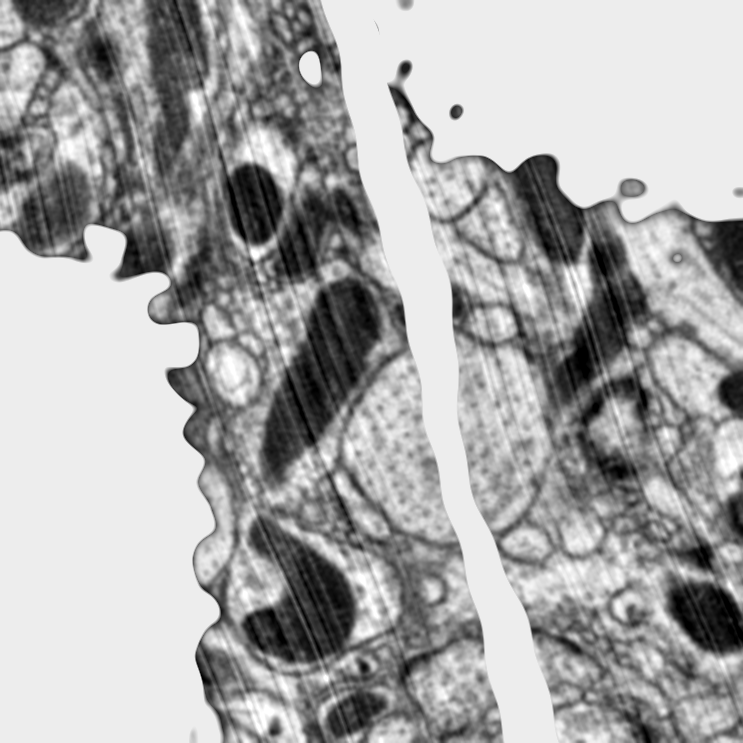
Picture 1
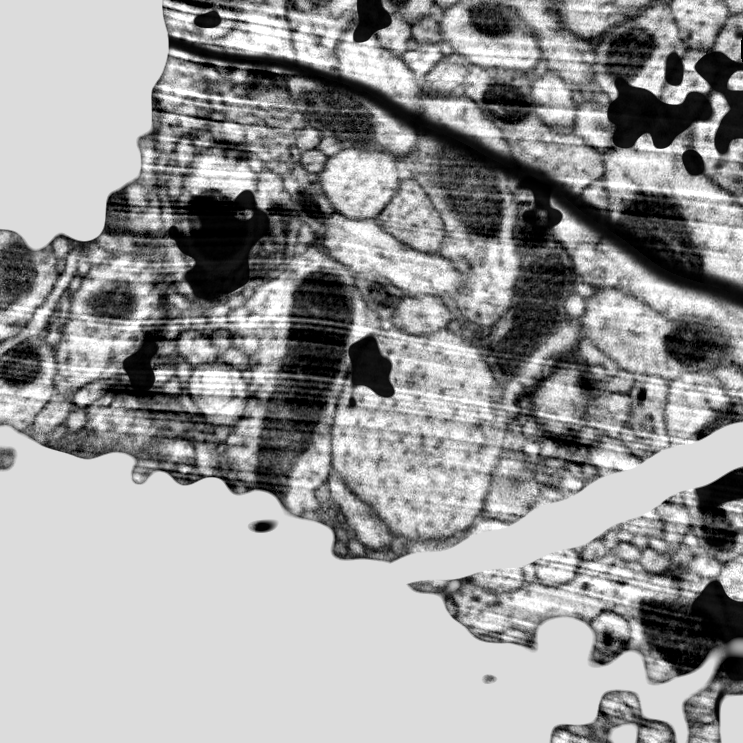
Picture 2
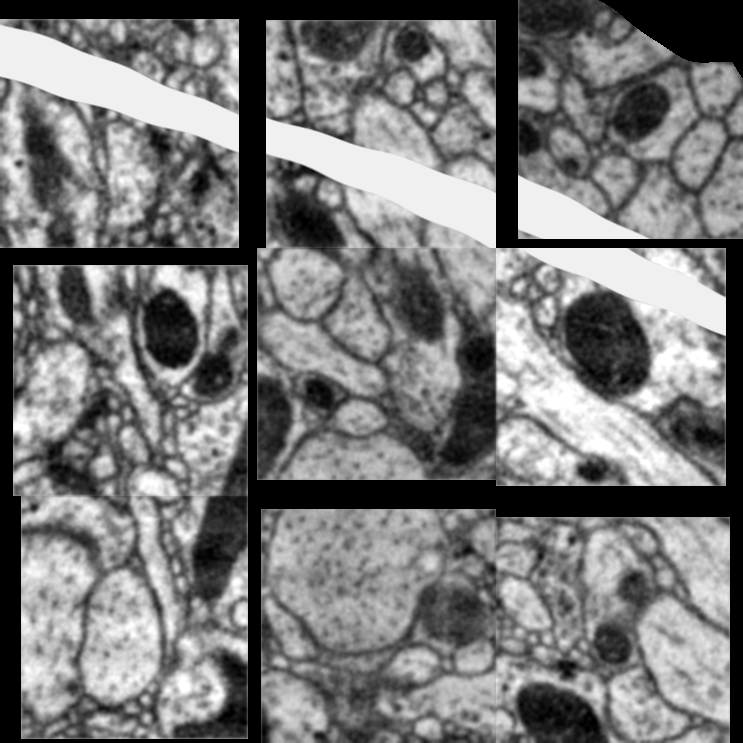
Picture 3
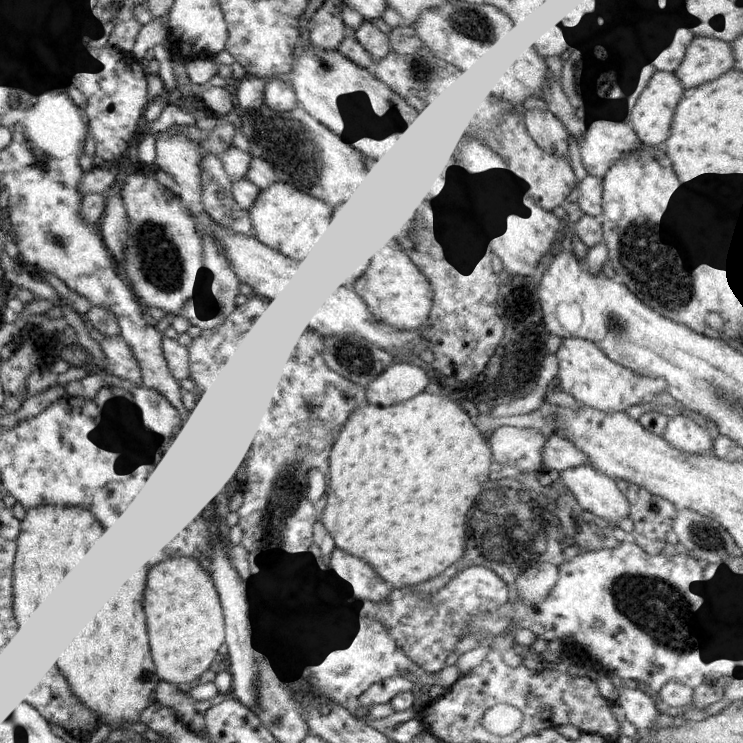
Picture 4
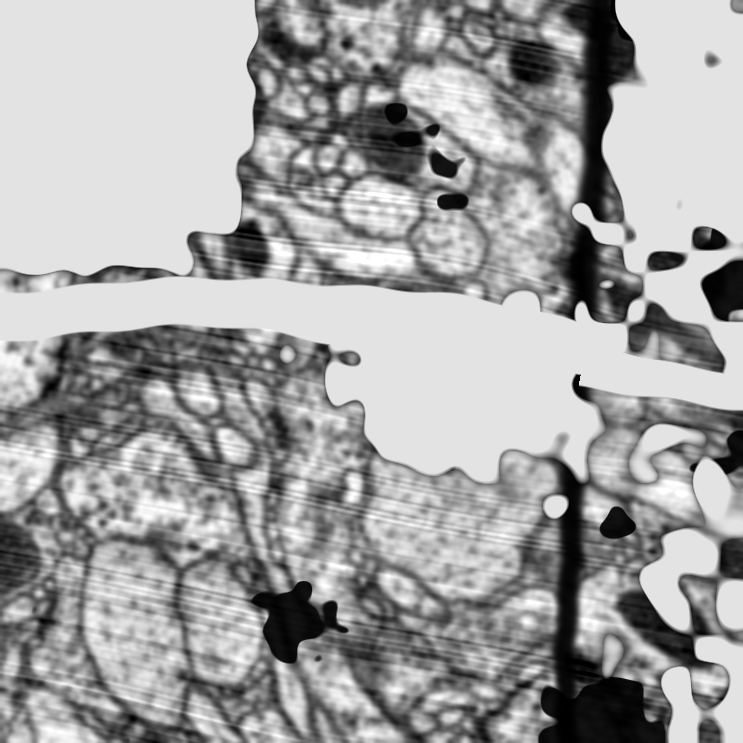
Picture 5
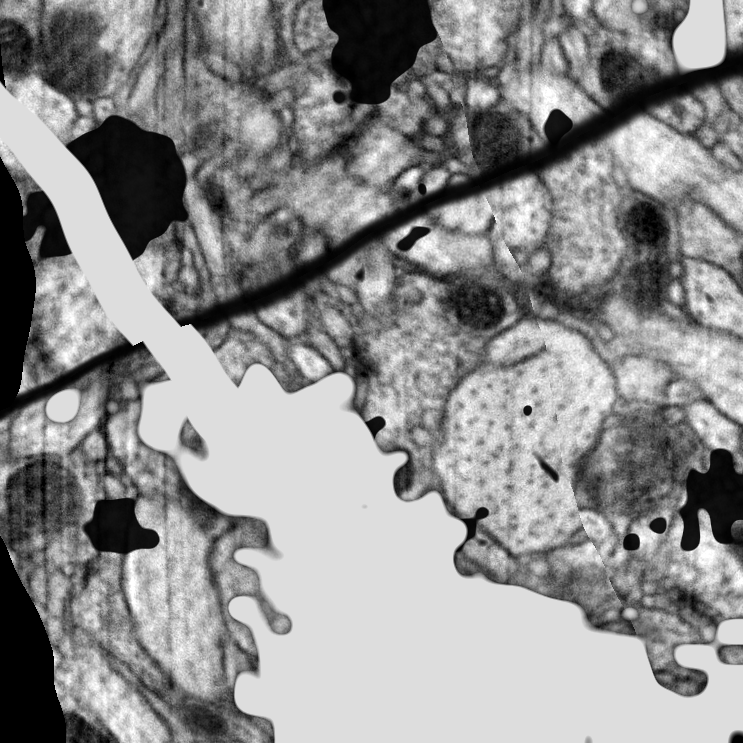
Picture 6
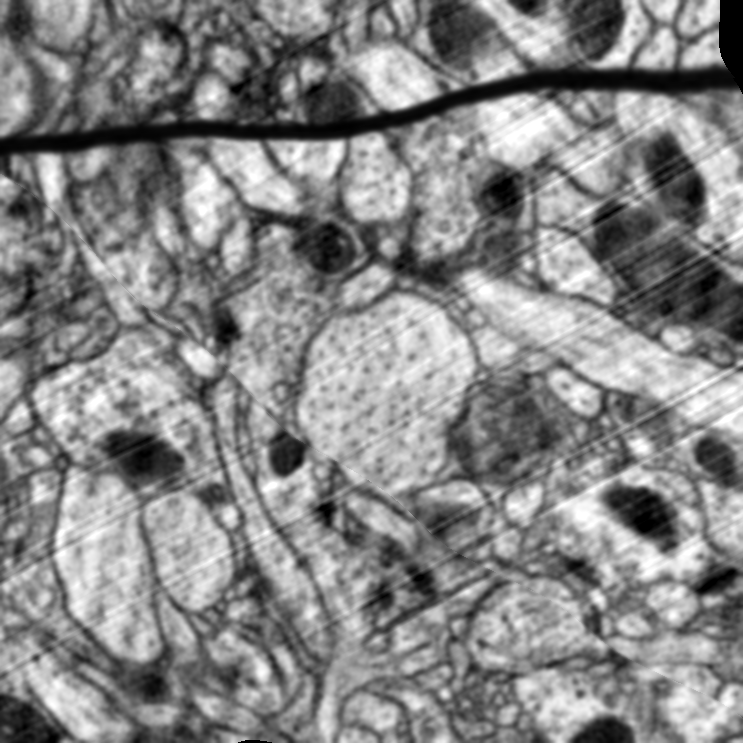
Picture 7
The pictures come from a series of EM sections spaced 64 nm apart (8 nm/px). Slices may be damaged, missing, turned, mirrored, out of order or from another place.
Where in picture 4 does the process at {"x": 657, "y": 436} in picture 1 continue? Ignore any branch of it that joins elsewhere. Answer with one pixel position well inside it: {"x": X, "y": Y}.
{"x": 560, "y": 454}

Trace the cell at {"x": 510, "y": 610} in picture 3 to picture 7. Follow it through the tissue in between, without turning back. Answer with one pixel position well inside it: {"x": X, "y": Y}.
{"x": 587, "y": 400}

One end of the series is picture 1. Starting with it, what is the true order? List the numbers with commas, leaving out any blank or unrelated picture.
1, 2, 3, 4, 5, 6, 7

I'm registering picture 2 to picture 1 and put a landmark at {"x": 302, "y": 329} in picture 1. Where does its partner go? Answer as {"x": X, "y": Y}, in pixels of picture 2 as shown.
{"x": 281, "y": 327}

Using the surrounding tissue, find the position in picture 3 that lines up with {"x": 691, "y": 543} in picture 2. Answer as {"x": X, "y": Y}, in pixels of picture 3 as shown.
{"x": 581, "y": 645}

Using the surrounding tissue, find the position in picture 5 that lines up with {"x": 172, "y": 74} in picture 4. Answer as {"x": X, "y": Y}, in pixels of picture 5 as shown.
{"x": 267, "y": 78}

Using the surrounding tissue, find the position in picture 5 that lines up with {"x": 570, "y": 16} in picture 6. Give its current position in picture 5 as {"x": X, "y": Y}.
{"x": 475, "y": 13}

